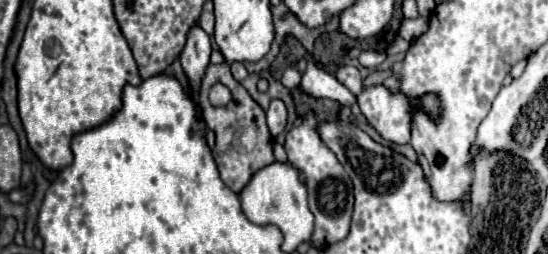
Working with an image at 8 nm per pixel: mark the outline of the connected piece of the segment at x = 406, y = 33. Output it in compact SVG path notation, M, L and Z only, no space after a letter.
M414 18L414 20L404 20L402 26L400 26L400 36L408 42L416 40L418 36L422 36L426 30L428 30L428 18Z

